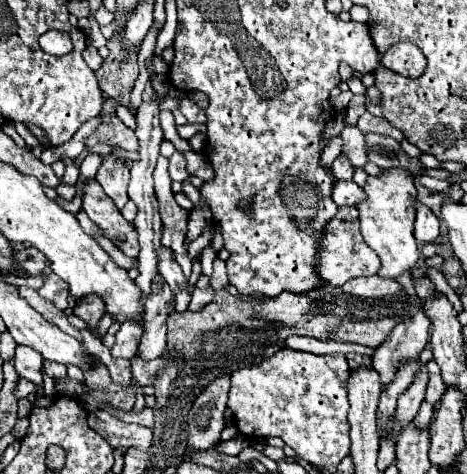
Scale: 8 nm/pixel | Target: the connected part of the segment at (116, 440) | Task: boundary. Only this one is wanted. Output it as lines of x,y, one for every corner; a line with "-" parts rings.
105,410
89,414
89,426
99,432
111,448
133,448
137,446
139,450
149,450
151,442
151,430
139,424
125,424
117,420
113,414
107,414

